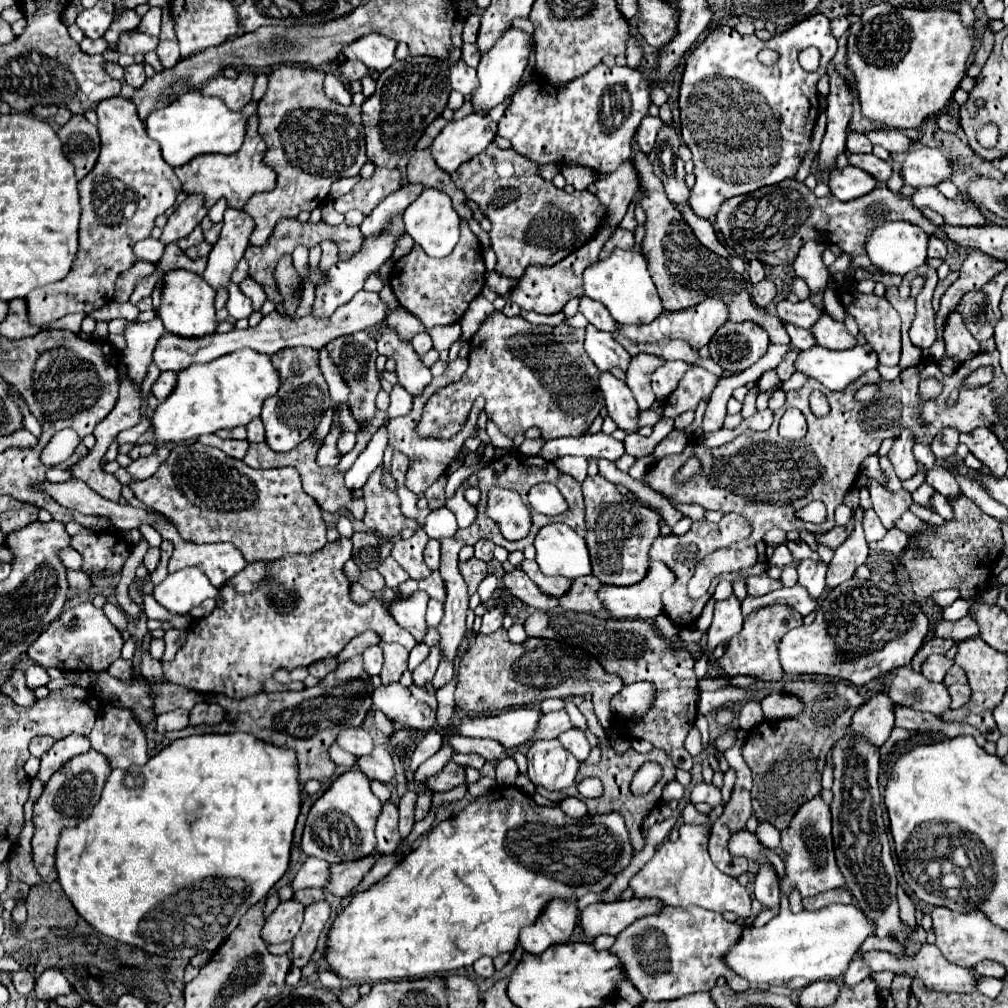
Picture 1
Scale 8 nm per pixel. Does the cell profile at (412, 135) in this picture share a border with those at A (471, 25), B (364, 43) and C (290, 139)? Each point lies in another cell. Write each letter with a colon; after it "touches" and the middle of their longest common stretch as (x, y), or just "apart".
A: apart
B: touches (388, 66)
C: touches (364, 133)

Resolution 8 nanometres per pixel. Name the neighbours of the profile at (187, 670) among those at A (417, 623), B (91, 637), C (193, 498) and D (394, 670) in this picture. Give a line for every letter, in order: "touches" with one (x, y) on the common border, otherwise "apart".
A: touches (403, 628)
B: apart
C: touches (297, 553)
D: touches (398, 643)

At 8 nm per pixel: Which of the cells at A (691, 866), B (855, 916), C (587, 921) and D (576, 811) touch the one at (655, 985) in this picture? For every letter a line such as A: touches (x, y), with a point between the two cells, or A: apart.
A: touches (694, 905)
B: touches (730, 967)
C: touches (641, 919)
D: apart

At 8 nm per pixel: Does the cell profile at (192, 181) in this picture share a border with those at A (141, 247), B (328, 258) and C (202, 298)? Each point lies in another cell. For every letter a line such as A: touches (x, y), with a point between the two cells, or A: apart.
A: apart
B: apart
C: apart

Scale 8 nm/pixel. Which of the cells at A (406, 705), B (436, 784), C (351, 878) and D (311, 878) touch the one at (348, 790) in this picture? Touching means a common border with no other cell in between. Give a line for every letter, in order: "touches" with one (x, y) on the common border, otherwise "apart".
A: apart
B: apart
C: touches (353, 861)
D: touches (320, 859)

